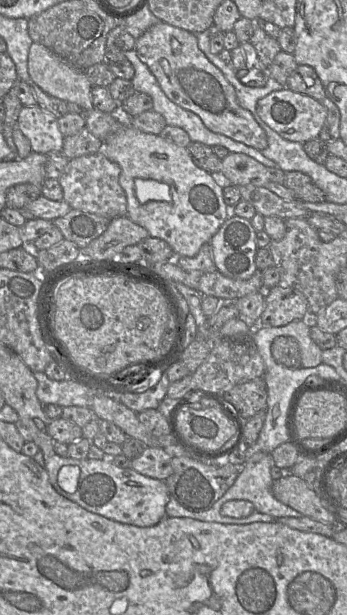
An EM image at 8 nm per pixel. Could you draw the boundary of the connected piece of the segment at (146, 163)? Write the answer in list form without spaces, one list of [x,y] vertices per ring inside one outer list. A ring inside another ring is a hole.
[[[126,124],[103,142],[104,155],[121,168],[119,184],[127,200],[127,217],[145,228],[151,237],[167,242],[176,257],[193,257],[201,247],[209,243],[225,220],[230,210],[223,196],[223,182],[199,168],[192,159],[187,147],[167,141],[160,135],[142,132]]]

